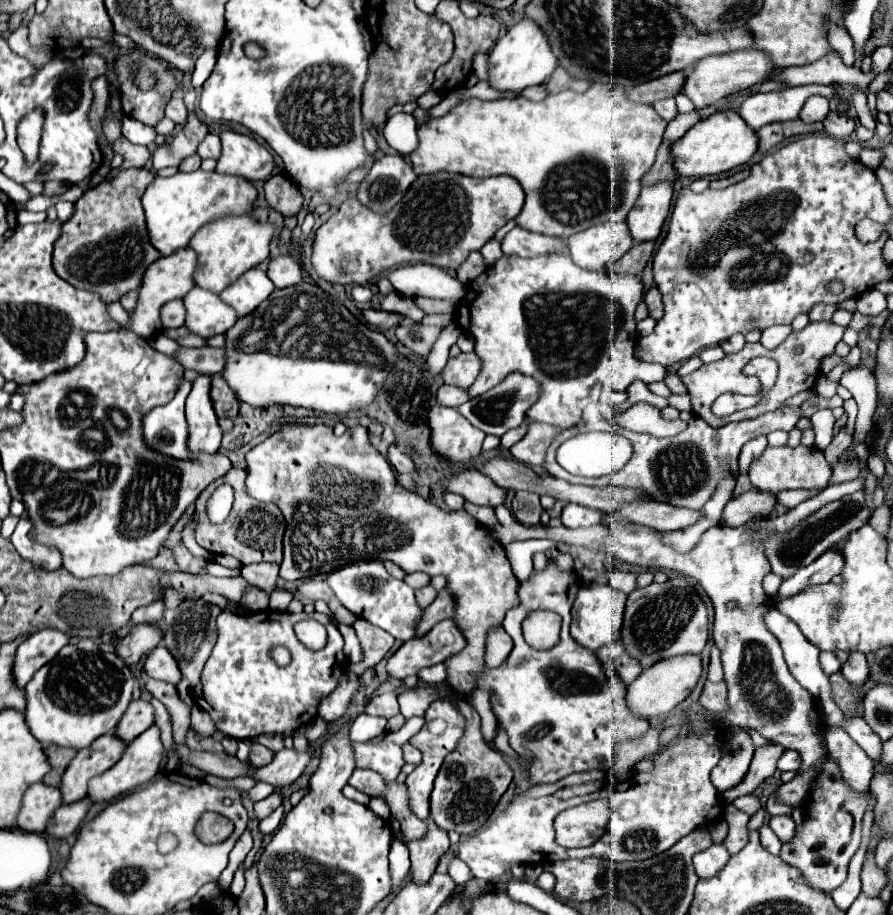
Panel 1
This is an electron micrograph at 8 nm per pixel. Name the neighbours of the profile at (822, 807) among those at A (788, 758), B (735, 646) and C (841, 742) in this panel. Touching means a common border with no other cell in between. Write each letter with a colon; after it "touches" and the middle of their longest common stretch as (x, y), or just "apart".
A: apart
B: touches (819, 776)
C: touches (844, 780)

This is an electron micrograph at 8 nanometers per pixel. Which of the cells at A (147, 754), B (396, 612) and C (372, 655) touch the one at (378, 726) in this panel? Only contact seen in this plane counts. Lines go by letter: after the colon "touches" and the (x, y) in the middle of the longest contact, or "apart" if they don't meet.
A: apart
B: apart
C: apart

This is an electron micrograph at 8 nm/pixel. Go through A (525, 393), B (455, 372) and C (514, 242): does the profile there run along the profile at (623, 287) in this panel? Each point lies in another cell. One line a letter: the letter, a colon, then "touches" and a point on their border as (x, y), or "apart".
A: touches (520, 373)
B: touches (479, 369)
C: touches (525, 257)

